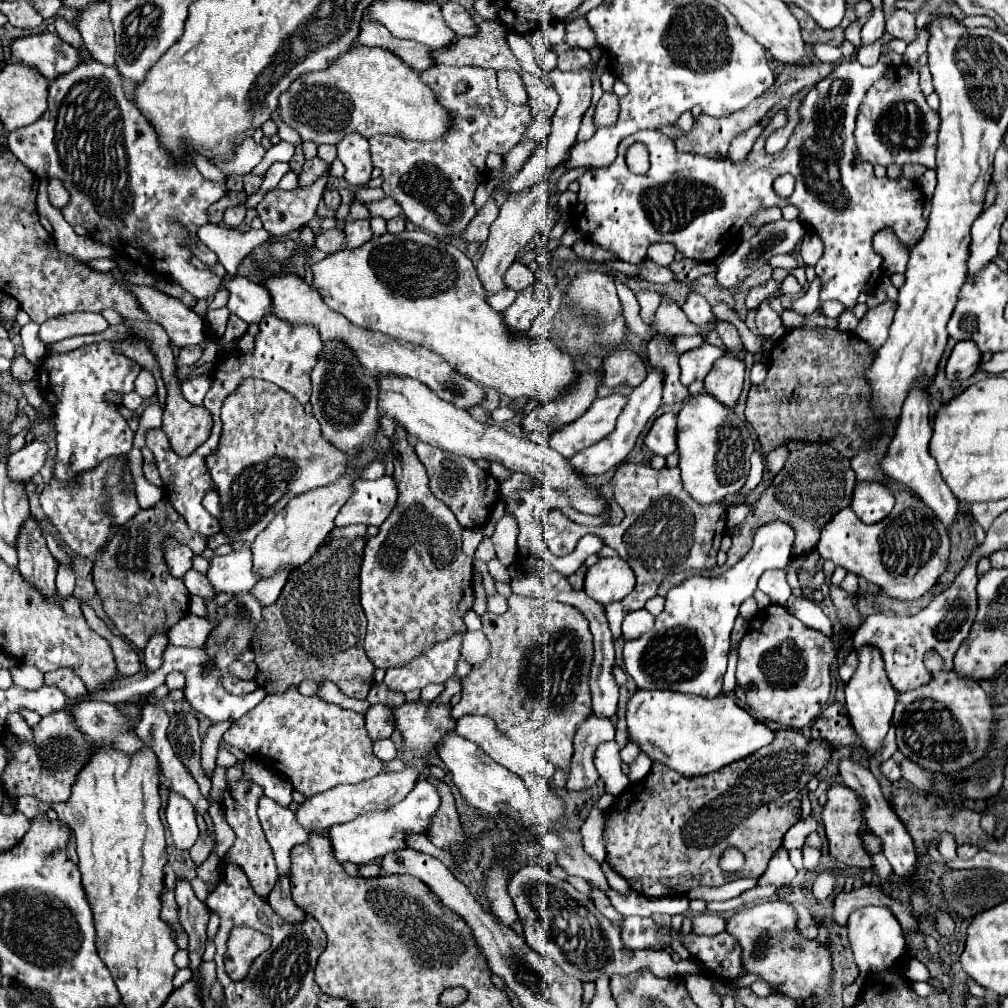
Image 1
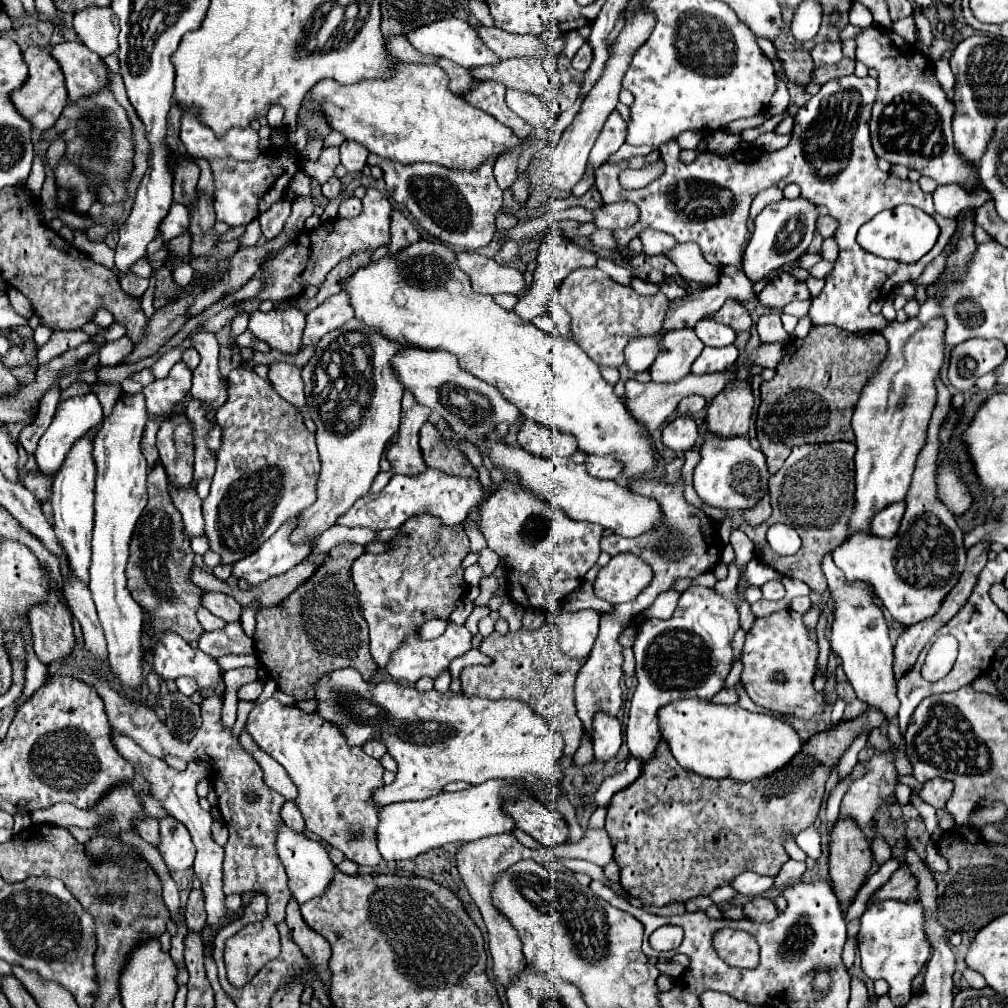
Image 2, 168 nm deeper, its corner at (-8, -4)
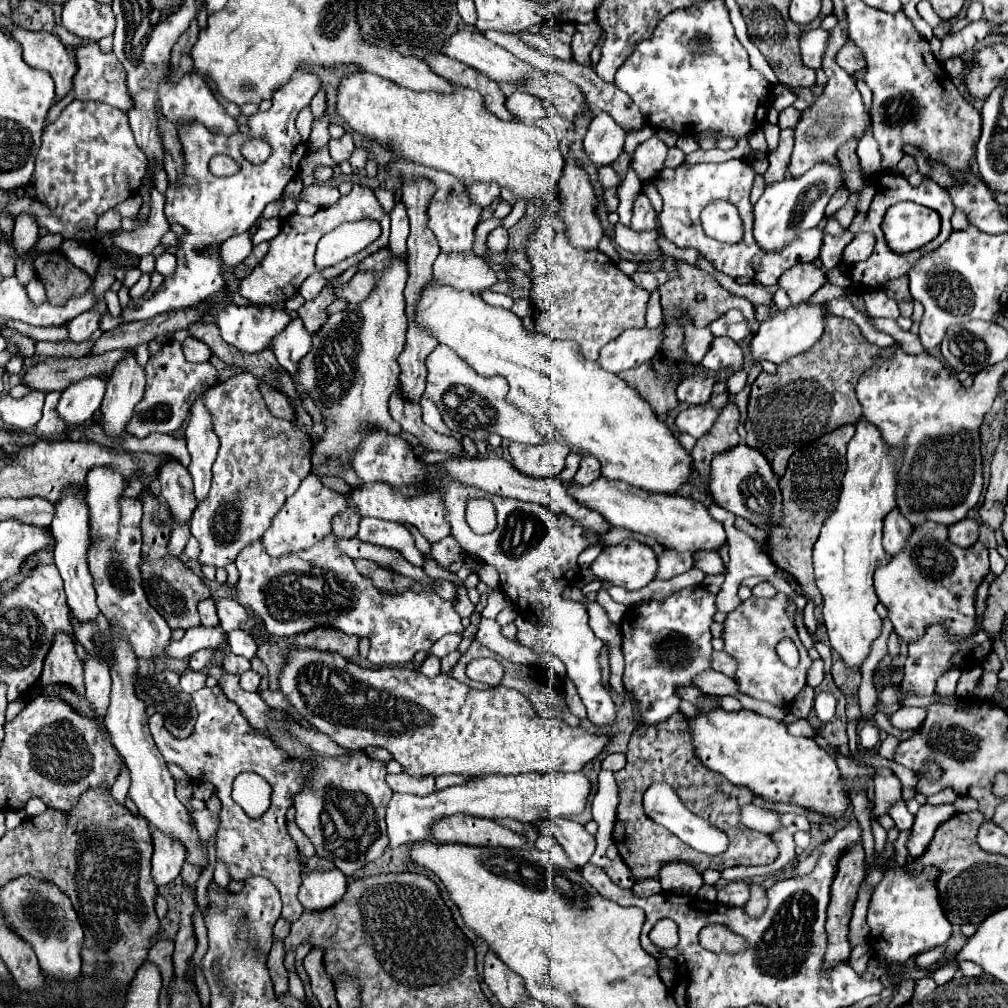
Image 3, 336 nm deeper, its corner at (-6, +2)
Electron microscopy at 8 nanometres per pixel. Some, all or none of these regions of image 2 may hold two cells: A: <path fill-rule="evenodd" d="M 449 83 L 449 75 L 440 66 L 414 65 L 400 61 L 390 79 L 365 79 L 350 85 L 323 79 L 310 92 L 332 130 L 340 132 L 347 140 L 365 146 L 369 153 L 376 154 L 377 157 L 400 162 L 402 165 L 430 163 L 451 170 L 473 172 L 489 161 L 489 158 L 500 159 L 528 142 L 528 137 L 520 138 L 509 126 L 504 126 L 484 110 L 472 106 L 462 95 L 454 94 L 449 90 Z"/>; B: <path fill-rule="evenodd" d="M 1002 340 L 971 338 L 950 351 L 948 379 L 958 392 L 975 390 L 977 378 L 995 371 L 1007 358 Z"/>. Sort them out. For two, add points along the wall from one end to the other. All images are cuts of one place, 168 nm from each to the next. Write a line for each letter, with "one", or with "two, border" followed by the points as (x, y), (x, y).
A: one
B: one

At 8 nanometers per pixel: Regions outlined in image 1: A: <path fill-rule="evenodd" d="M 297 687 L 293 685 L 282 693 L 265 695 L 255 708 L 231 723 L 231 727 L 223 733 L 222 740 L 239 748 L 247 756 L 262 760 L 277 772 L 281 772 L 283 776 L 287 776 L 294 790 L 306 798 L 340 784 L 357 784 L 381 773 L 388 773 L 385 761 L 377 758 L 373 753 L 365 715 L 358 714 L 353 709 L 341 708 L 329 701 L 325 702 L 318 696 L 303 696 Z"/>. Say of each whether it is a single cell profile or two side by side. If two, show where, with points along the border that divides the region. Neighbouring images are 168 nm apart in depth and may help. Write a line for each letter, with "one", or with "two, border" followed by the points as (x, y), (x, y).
A: one

